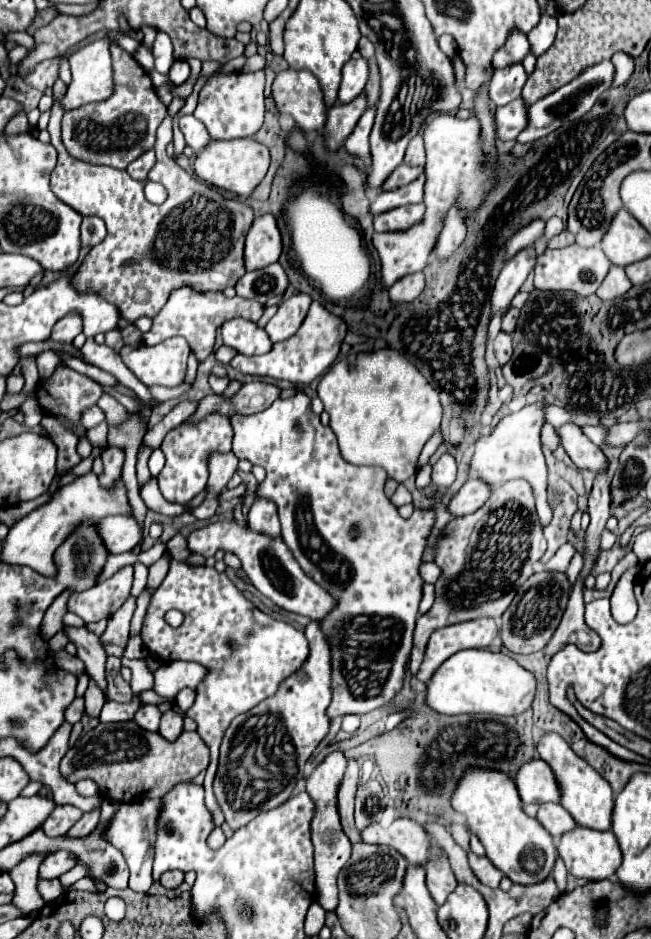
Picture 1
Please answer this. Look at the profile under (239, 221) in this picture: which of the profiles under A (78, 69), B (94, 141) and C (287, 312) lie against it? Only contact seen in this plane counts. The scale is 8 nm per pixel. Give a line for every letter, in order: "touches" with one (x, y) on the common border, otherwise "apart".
A: touches (62, 107)
B: touches (82, 159)
C: apart

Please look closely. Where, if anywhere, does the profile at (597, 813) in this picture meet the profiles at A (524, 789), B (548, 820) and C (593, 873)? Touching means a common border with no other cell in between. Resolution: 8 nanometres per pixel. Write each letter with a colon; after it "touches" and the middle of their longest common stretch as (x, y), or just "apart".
A: touches (553, 775)
B: touches (568, 812)
C: touches (593, 828)

